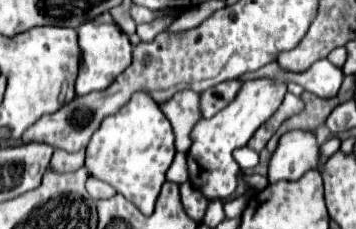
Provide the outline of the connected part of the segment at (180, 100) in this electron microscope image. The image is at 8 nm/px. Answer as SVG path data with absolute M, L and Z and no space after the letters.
M183 89L183 91L177 91L171 99L159 103L163 115L173 125L177 151L189 151L191 147L191 129L201 119L199 99L201 99L201 93Z

